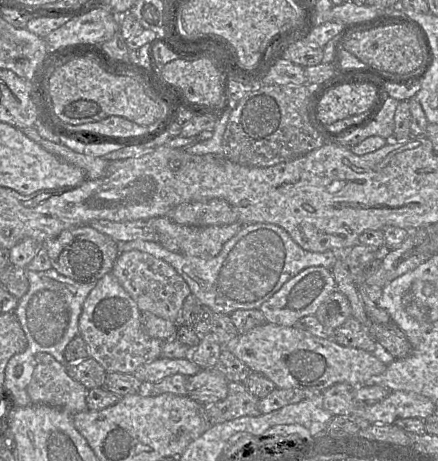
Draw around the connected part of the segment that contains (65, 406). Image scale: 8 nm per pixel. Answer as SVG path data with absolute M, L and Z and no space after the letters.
M38 353L35 358L37 365L33 371L32 381L26 385L32 404L48 405L70 415L88 410L86 398L89 390L67 374L66 364L58 362L49 353Z

